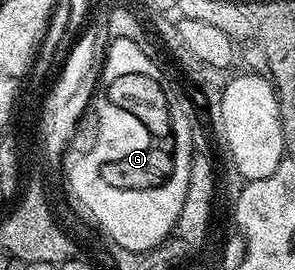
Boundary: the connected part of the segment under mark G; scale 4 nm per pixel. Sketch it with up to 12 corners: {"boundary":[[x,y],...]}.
{"boundary":[[132,42],[107,46],[68,174],[116,246],[171,234],[188,122]]}

